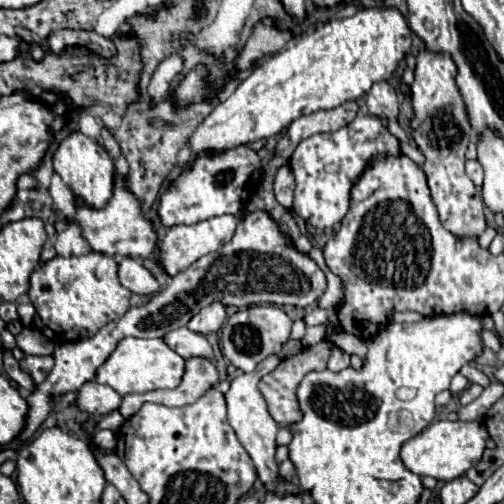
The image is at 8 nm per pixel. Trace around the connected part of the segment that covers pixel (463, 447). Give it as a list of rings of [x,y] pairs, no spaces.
[[[440,420],[428,426],[426,430],[422,430],[418,436],[410,438],[402,446],[400,456],[410,472],[418,476],[434,476],[436,480],[448,482],[466,474],[470,468],[474,468],[482,460],[488,440],[490,440],[490,434],[482,420],[472,420],[472,422]]]

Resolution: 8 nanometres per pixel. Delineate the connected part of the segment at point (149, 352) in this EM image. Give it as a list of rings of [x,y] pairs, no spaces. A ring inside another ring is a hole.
[[[124,338],[110,358],[98,368],[96,382],[112,386],[120,396],[130,392],[150,392],[158,388],[176,388],[182,382],[186,360],[178,356],[164,338]]]

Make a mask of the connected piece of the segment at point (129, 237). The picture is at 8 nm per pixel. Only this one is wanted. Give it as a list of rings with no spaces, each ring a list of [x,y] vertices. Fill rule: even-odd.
[[[120,174],[114,176],[114,194],[104,208],[100,208],[100,210],[92,208],[82,198],[74,198],[74,206],[76,206],[76,214],[74,214],[72,222],[78,224],[82,238],[88,242],[88,246],[94,252],[116,256],[116,258],[126,256],[126,258],[134,258],[134,260],[146,260],[156,250],[156,244],[158,244],[156,228],[154,228],[152,220],[142,214],[142,200],[128,190],[124,176],[120,176]]]

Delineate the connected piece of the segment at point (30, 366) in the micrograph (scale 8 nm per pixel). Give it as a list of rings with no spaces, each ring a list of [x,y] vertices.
[[[24,356],[24,358],[20,360],[20,364],[22,364],[22,368],[26,368],[26,372],[30,372],[30,374],[34,376],[34,380],[38,380],[38,384],[40,384],[40,382],[44,382],[46,376],[50,374],[50,370],[52,370],[52,366],[54,366],[54,360],[52,360],[52,356]]]

